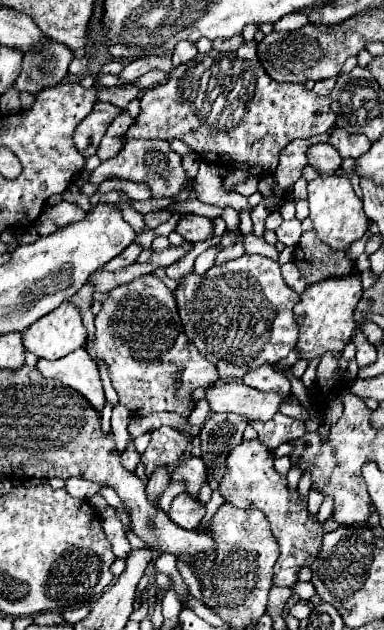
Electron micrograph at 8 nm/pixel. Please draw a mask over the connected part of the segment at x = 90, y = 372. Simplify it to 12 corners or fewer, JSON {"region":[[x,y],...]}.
{"region":[[84,348],[58,362],[38,360],[44,378],[56,378],[88,400],[106,406],[98,368]]}

